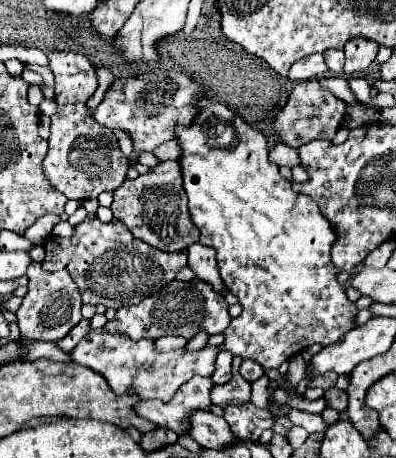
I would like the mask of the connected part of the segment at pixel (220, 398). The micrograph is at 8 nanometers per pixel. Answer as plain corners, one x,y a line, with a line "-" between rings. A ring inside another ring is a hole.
235,357
232,360
232,378
231,381
223,386
213,386
211,390
211,402
225,408
229,404
245,404
249,402
251,396
251,384
241,376
239,367
242,363
242,358

